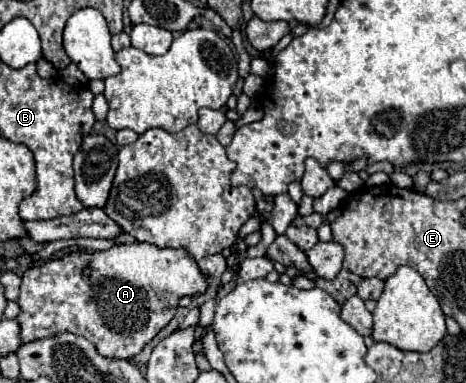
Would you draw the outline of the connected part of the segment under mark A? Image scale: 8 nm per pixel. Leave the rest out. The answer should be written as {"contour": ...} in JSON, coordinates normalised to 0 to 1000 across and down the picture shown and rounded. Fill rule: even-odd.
{"contour":[[[292,629],[266,640],[249,634],[227,655],[159,655],[52,708],[39,775],[47,812],[34,828],[43,849],[43,890],[60,896],[146,864],[185,880],[223,932],[283,937],[330,885],[330,875],[352,849],[365,843],[386,775],[425,770],[442,760],[442,749],[442,723],[429,713],[421,681],[391,650],[339,650],[322,634]],[[180,702],[193,702],[189,723],[180,723]]]}

